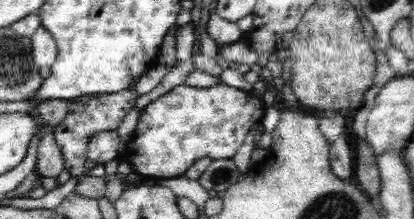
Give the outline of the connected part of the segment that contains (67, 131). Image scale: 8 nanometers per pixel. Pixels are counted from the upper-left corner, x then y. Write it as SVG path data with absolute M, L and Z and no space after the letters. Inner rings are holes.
M134 86L127 91L107 95L87 95L66 100L68 112L65 118L52 128L53 139L63 155L64 169L71 177L85 174L85 160L88 158L88 142L91 136L101 131L116 130L125 115L135 106L135 100L140 96Z

